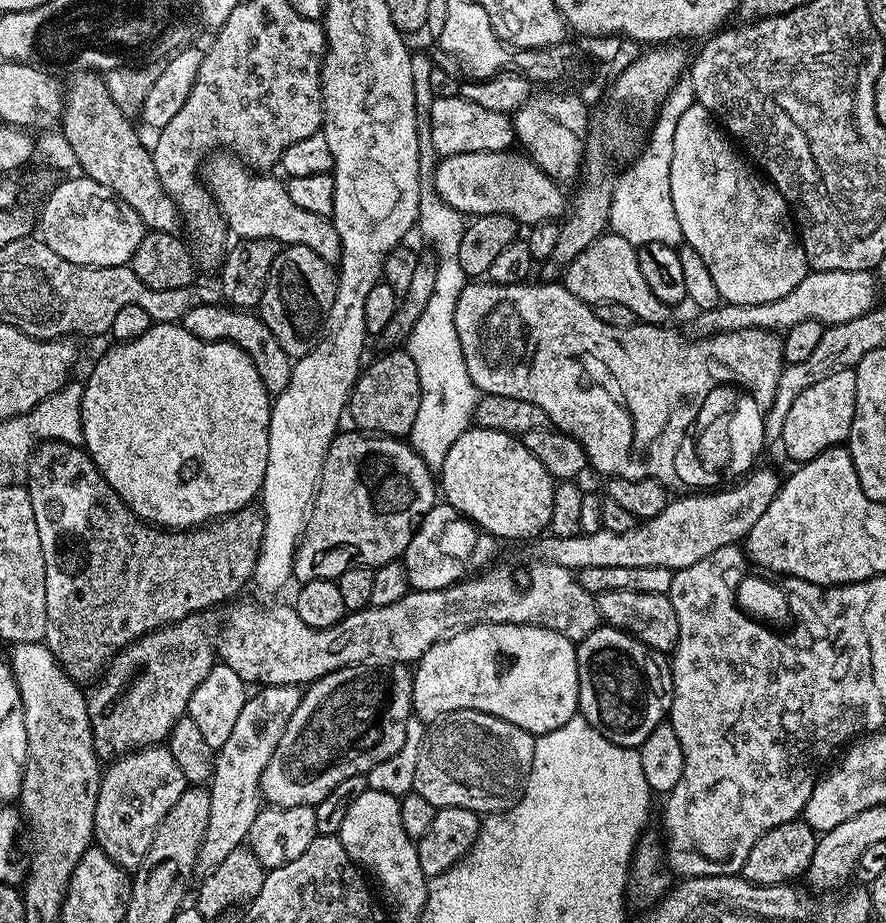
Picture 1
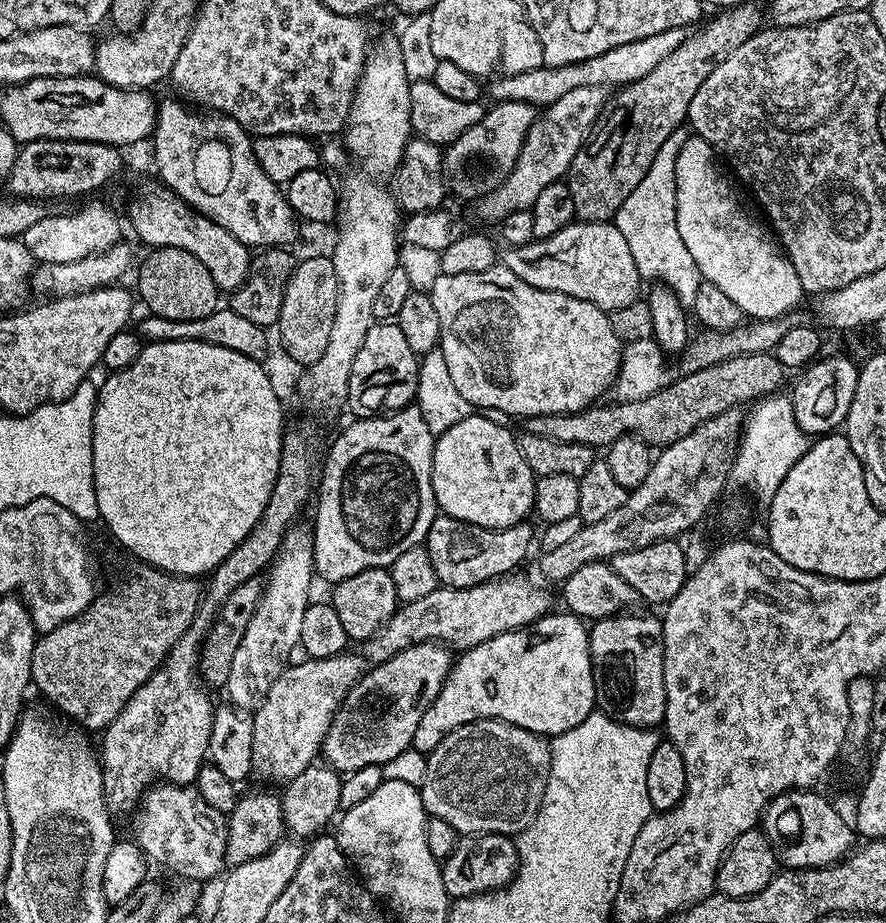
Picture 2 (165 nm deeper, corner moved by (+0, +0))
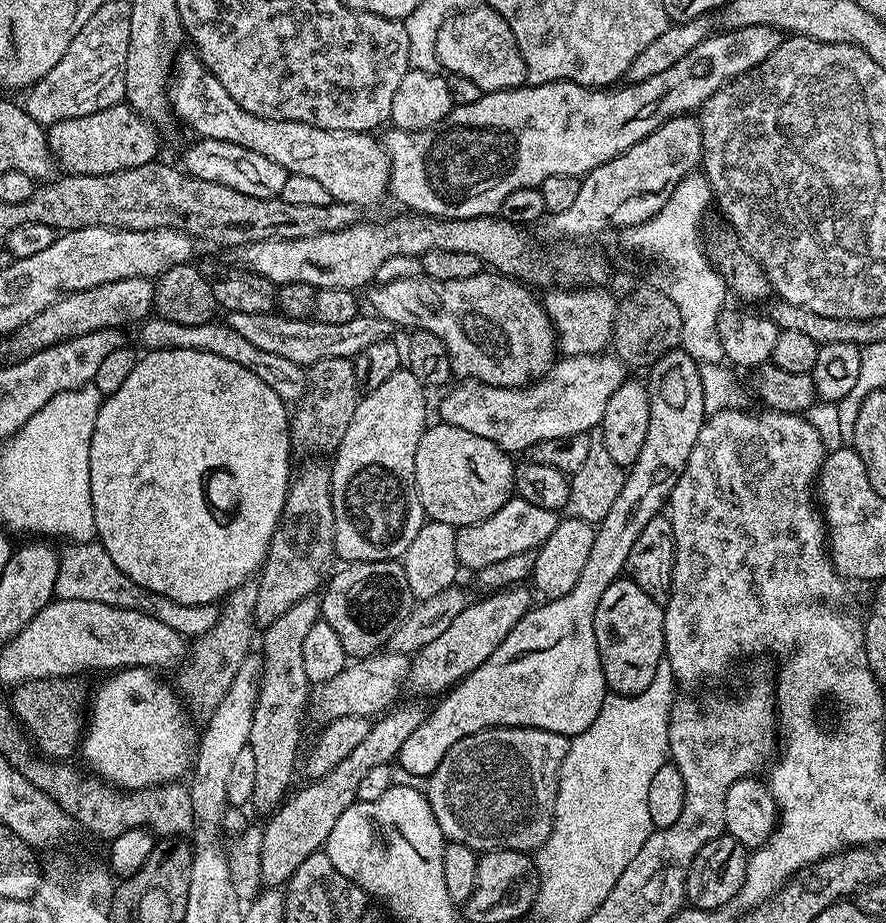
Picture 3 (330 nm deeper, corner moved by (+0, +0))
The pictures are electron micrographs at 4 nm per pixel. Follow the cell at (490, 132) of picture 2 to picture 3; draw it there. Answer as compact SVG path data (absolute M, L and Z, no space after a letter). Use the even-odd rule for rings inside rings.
M746 26L745 28L720 30L717 33L717 36L715 34L705 36L701 44L694 46L694 50L690 50L682 58L678 58L678 62L674 62L674 66L670 66L670 70L665 70L662 74L657 74L652 78L646 78L645 81L640 83L628 82L624 84L625 88L617 87L615 90L612 90L617 90L617 92L598 88L586 88L582 84L575 84L569 80L555 80L554 82L546 82L545 84L507 88L501 92L486 92L480 95L478 102L470 102L470 106L457 104L453 107L452 113L442 123L437 124L435 128L407 133L406 139L408 141L397 152L393 151L391 153L391 195L396 195L408 207L405 209L411 210L413 213L435 216L442 220L461 220L462 218L478 218L479 216L491 216L499 213L500 203L502 202L502 198L506 198L506 194L514 194L514 190L522 190L523 188L539 188L542 182L546 182L546 178L550 178L554 174L566 174L567 176L579 176L583 178L589 172L593 172L598 166L605 164L607 160L613 160L620 153L625 152L627 148L634 146L642 138L649 136L655 128L662 126L672 119L672 117L688 114L693 110L699 109L723 84L727 84L729 80L734 80L736 77L742 75L742 73L748 72L754 66L761 64L786 38L784 32L770 26Z

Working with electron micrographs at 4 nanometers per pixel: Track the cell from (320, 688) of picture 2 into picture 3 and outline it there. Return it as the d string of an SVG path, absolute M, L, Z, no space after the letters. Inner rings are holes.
M381 650L375 656L366 656L349 663L330 682L319 685L310 696L310 716L319 722L337 720L347 716L375 717L393 703L396 690L407 677L409 657L402 652ZM389 703L389 704L388 704ZM388 704L388 705L387 705ZM376 712L376 713L375 713Z

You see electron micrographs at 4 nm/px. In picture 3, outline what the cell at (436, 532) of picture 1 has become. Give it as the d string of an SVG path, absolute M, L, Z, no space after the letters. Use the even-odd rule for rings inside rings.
M510 498L494 514L490 514L490 518L456 528L460 568L479 570L491 566L493 562L503 562L514 554L537 550L554 533L557 523L557 513L542 510L542 506L533 506L531 502L519 498Z

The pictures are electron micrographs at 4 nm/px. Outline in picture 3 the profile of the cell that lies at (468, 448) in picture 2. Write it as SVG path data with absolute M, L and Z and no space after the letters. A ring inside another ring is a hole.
M443 422L433 423L425 428L418 442L418 454L414 454L416 489L424 507L425 517L453 526L473 524L490 518L490 514L499 510L513 495L514 463L512 464L512 460L513 457L501 450L494 442L478 434L470 434L470 430L462 430L458 426L450 426Z

